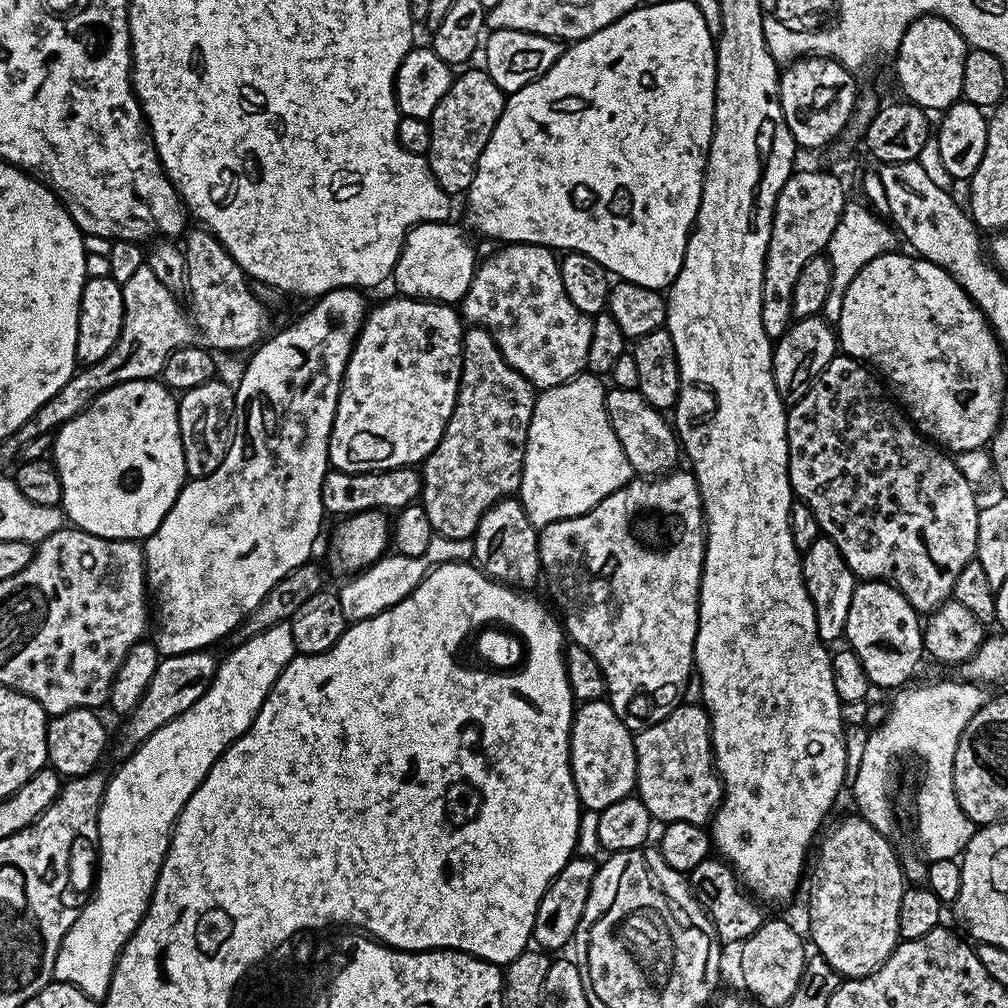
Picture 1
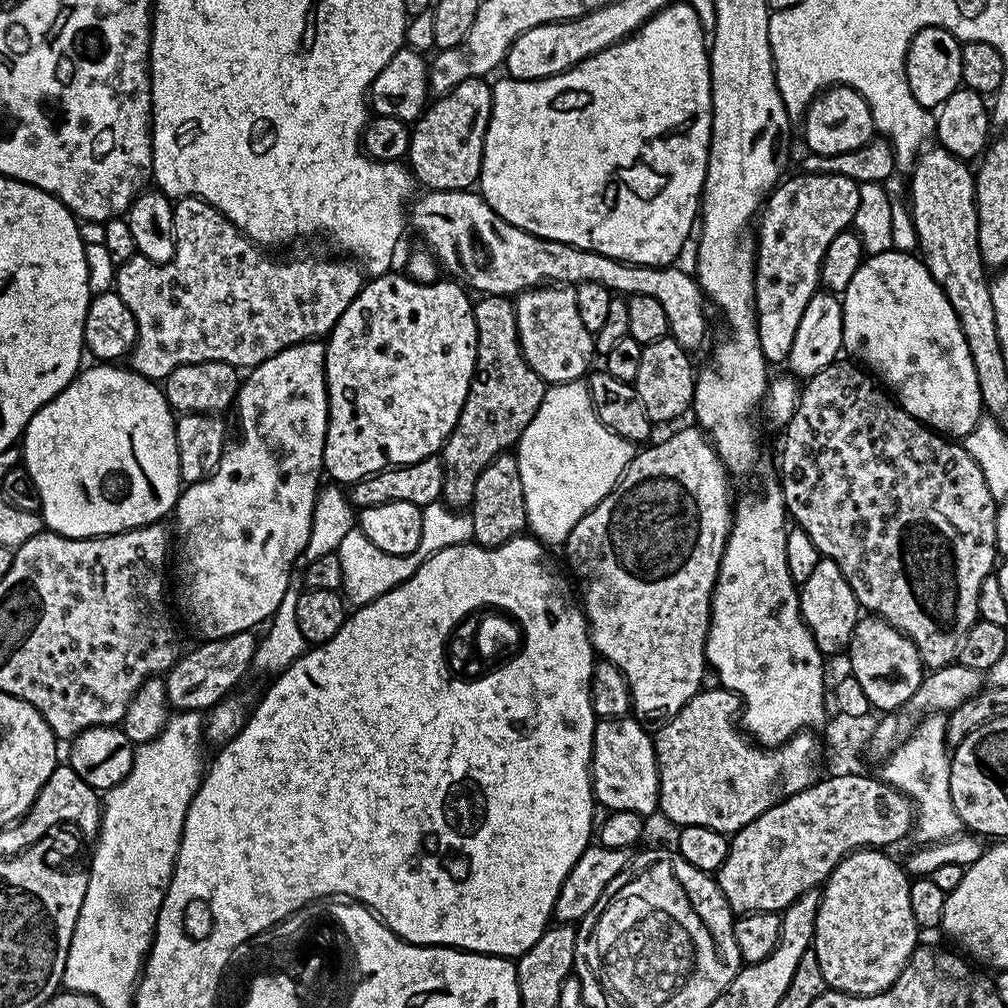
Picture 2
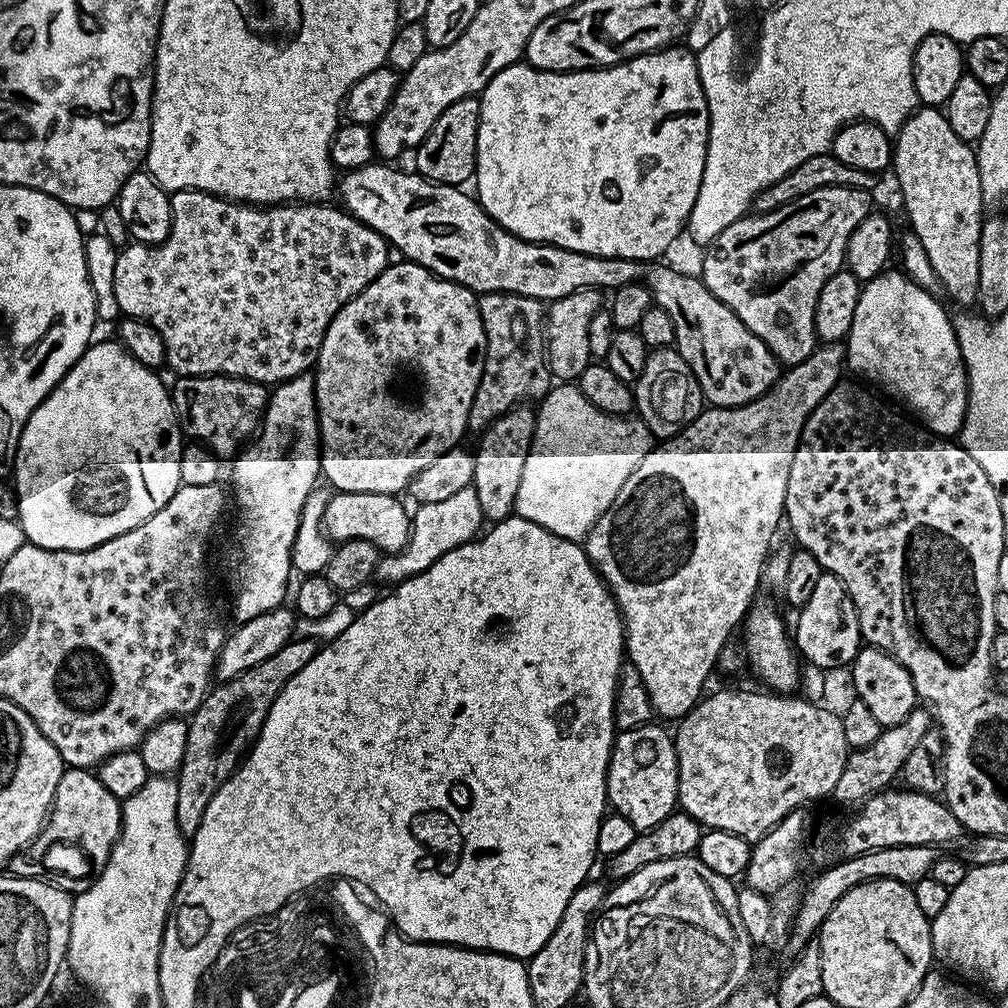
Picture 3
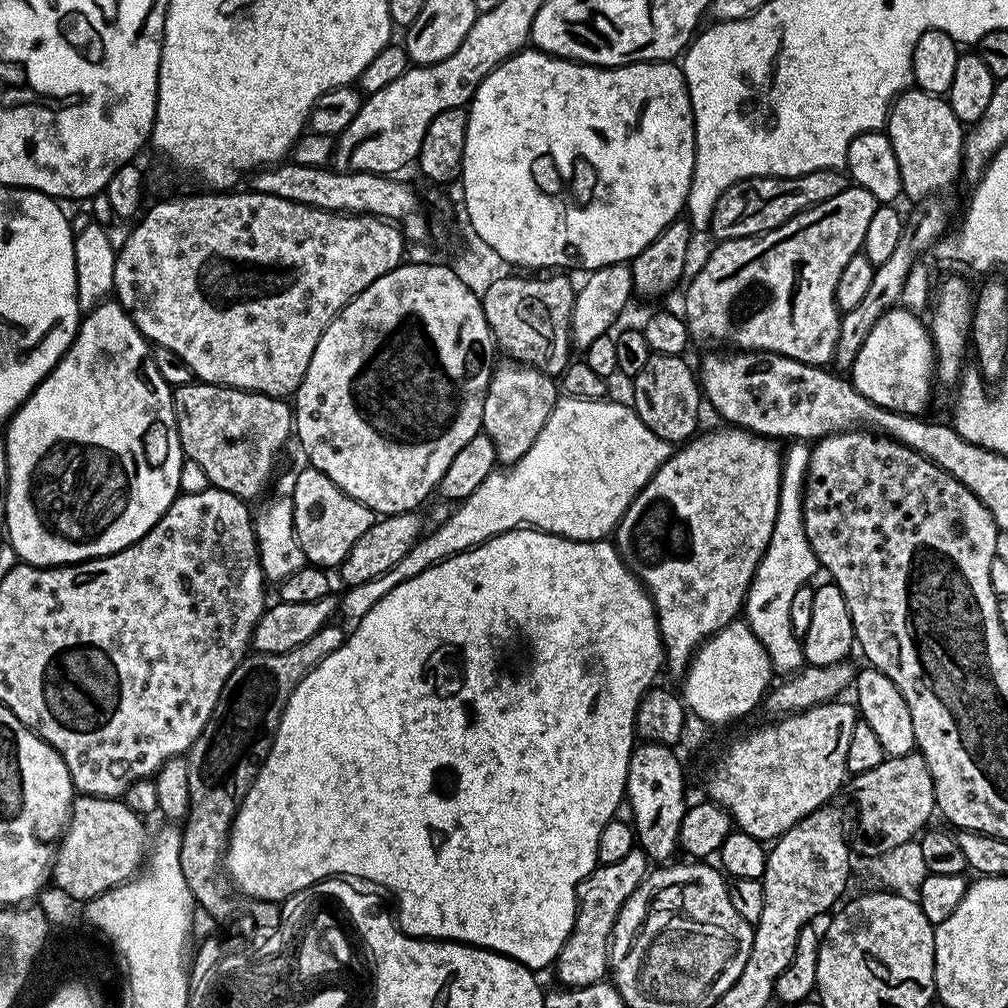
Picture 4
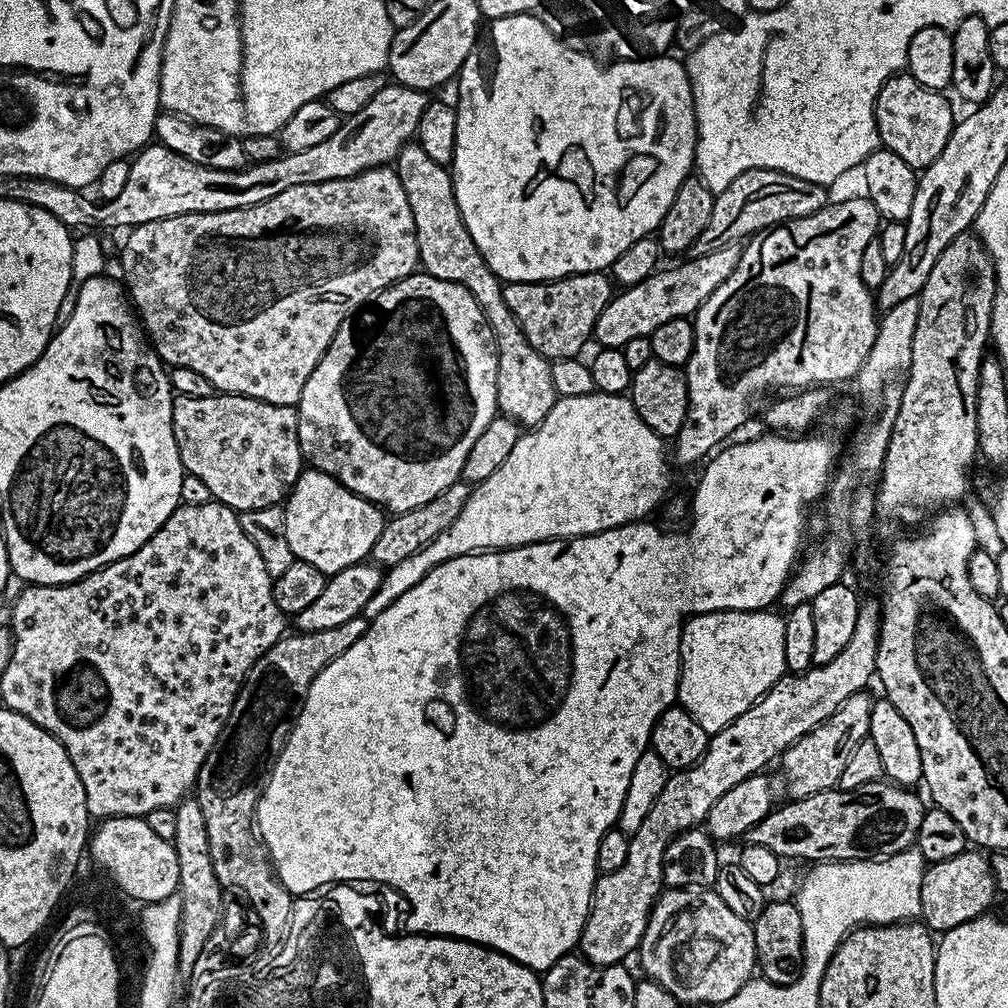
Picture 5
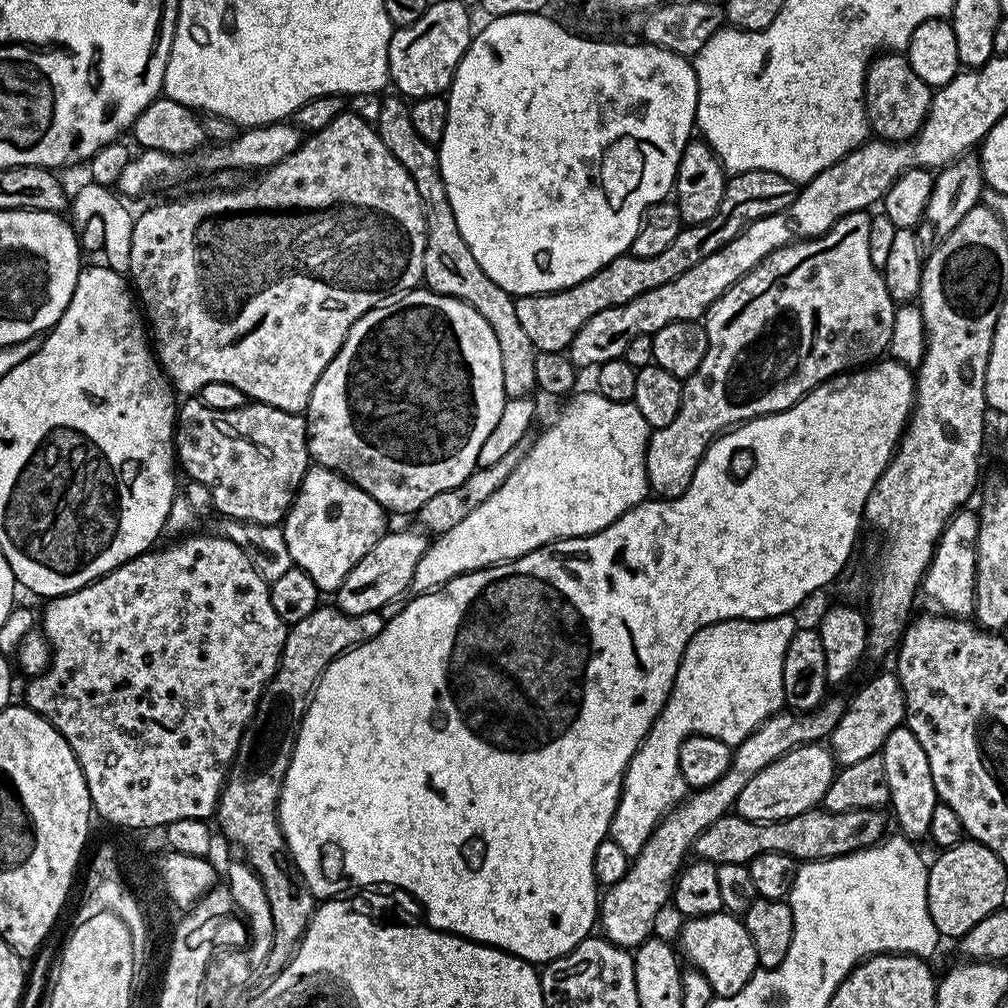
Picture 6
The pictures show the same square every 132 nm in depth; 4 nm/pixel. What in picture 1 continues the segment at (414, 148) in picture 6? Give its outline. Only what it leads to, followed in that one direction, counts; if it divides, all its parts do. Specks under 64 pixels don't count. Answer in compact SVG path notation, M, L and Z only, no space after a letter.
M509 498L494 502L494 506L490 506L486 514L482 514L476 534L470 541L470 552L476 567L491 580L498 580L501 584L517 590L532 590L528 588L534 587L536 580L538 584L541 579L538 530L530 522L519 499Z

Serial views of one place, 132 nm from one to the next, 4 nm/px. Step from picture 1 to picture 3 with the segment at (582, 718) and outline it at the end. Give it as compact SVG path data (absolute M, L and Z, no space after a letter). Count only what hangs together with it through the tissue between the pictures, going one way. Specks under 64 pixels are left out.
M653 722L642 726L638 730L626 730L625 732L616 733L616 741L612 743L612 757L608 763L608 804L613 808L615 815L626 818L626 822L630 822L637 830L647 830L658 826L663 820L670 815L671 812L677 811L678 808L678 758L676 757L676 741L673 733L668 732L664 728L659 728L659 723Z

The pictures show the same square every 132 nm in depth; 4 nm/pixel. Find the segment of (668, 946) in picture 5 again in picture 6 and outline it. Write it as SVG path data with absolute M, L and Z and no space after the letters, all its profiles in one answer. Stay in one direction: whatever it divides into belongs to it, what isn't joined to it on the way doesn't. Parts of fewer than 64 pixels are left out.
M721 910L709 916L685 919L683 923L684 929L680 932L680 944L678 943L683 959L691 967L706 974L706 982L710 982L716 996L738 994L738 990L742 990L742 986L746 986L746 982L750 982L750 978L758 970L754 942L750 942L750 934L743 919Z

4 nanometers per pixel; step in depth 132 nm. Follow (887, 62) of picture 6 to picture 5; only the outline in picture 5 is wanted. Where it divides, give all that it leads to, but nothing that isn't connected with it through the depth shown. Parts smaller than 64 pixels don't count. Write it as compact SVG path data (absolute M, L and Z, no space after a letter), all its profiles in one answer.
M897 74L880 87L876 99L876 125L880 143L911 168L923 170L942 154L952 133L954 115L943 91L922 86L912 76Z

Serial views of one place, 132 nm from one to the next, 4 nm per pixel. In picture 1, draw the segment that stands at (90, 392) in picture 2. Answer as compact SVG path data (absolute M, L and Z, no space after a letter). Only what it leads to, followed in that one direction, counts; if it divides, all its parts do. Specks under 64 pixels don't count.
M159 379L151 380L131 380L122 382L102 394L98 394L92 401L83 408L74 418L70 418L66 423L61 424L55 429L52 436L52 451L50 459L58 470L58 478L62 482L62 498L59 507L63 508L64 514L69 525L81 528L83 532L89 532L95 536L101 536L107 540L135 540L143 541L152 536L154 530L166 518L166 514L174 506L178 494L183 490L186 483L188 471L184 461L184 451L182 450L182 434L180 433L180 423L178 422L178 400L171 388Z

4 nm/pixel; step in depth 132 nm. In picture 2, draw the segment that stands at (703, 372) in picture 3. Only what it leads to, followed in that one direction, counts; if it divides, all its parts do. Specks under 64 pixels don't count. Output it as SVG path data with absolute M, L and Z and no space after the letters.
M431 190L417 195L410 204L410 224L425 240L427 251L431 252L437 265L444 268L449 277L455 278L465 289L485 296L515 297L525 288L541 286L575 286L582 282L596 282L606 286L613 294L635 294L649 296L666 310L668 331L681 346L695 350L708 336L708 312L704 309L706 297L700 291L700 285L691 275L688 276L677 266L661 266L651 268L645 264L625 264L623 260L615 260L606 254L598 254L590 250L575 248L562 242L554 242L546 238L538 238L502 217L484 201L484 197L476 190L462 192L434 192Z

